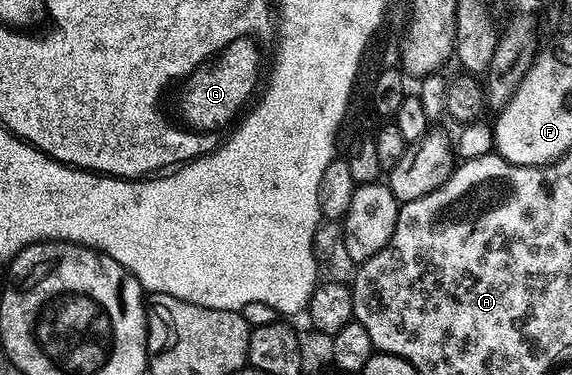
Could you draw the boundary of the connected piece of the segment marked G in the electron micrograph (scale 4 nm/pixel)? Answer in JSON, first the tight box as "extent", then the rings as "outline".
{"extent":[179,37,259,131],"outline":[[[251,37],[233,39],[214,59],[187,74],[179,93],[179,113],[184,126],[195,131],[211,131],[207,129],[230,126],[240,116],[239,108],[250,99],[259,81],[259,49],[253,42]]]}

